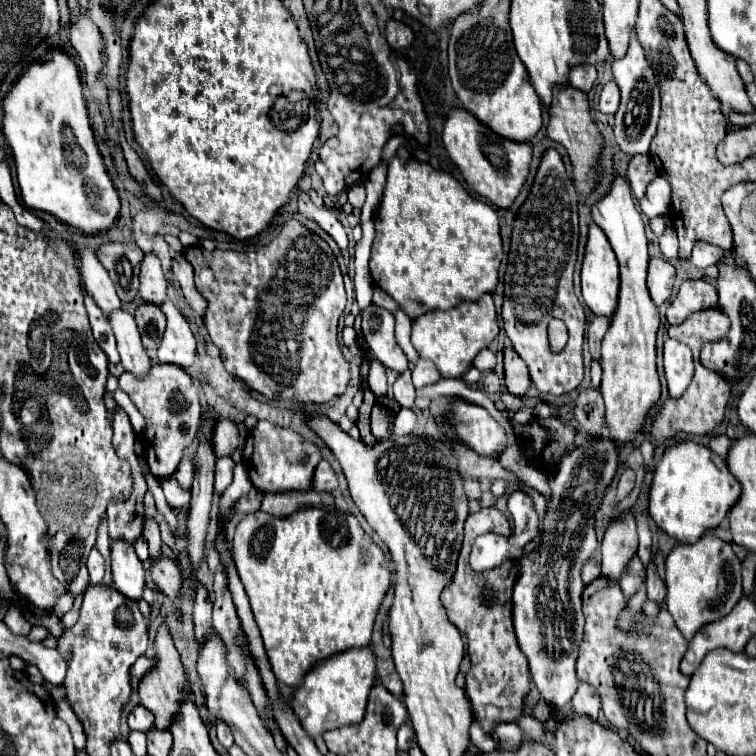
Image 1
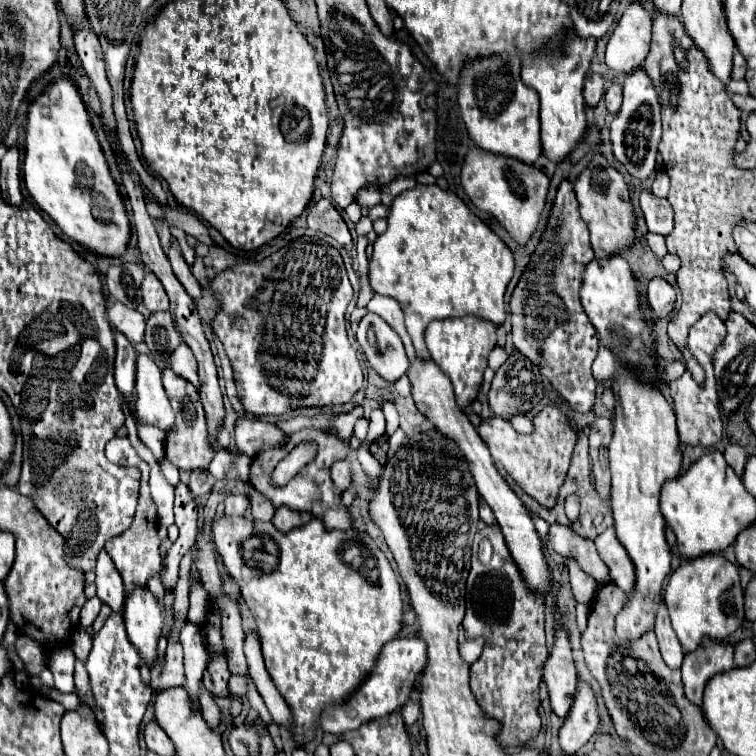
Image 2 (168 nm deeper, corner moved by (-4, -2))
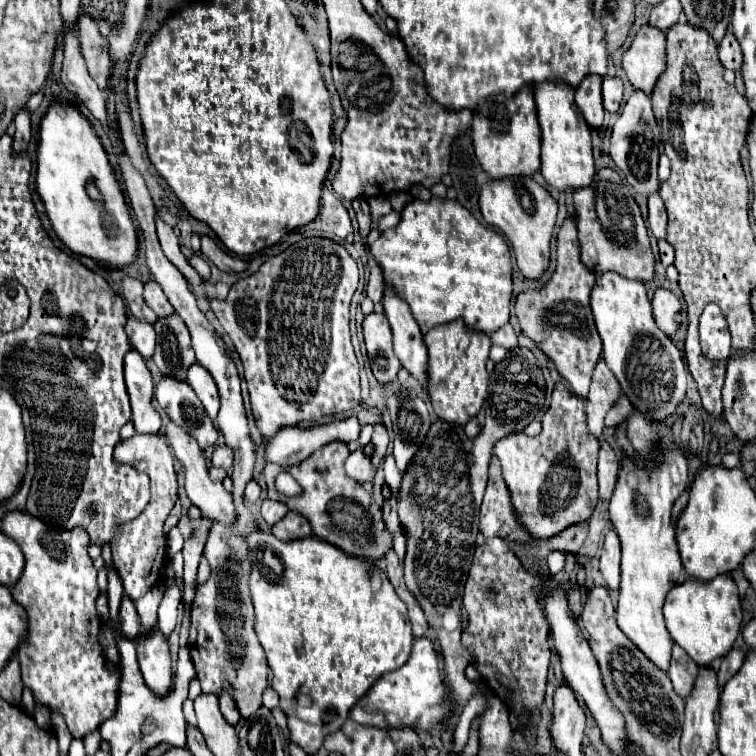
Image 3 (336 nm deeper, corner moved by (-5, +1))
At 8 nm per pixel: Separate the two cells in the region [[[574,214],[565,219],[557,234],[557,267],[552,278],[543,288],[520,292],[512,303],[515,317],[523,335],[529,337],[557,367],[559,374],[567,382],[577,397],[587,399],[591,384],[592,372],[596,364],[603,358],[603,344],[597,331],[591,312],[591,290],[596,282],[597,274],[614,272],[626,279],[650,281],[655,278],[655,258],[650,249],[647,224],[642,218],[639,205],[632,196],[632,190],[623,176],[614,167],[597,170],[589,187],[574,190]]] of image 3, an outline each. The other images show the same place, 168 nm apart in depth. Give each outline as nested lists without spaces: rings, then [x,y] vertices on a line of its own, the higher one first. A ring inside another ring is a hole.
[[[614,167],[597,170],[589,187],[574,190],[574,214],[580,261],[594,274],[618,273],[626,279],[650,281],[655,278],[655,258],[650,249],[647,224],[623,176]]]
[[[574,216],[565,219],[557,234],[557,267],[543,288],[520,292],[512,303],[523,335],[529,337],[557,367],[577,397],[587,399],[592,372],[603,358],[603,344],[591,312],[591,290],[597,274],[580,261],[578,232]]]

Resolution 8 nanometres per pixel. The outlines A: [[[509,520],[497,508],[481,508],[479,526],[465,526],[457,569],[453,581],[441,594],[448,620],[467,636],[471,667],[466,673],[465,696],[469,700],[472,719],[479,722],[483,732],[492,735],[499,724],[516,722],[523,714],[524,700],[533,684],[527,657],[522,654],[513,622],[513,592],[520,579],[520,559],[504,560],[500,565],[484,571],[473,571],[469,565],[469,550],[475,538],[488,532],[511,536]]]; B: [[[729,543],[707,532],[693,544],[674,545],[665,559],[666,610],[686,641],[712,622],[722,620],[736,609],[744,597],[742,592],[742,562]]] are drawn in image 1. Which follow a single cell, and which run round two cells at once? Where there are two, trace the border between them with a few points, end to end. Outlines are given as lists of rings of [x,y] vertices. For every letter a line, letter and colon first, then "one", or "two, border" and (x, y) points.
A: one
B: one

